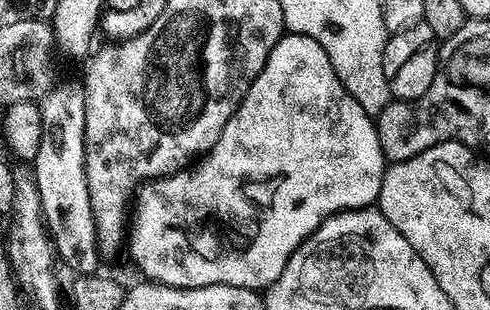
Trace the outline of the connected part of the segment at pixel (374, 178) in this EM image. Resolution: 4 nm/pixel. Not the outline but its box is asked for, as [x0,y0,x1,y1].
[126,33,386,289]

